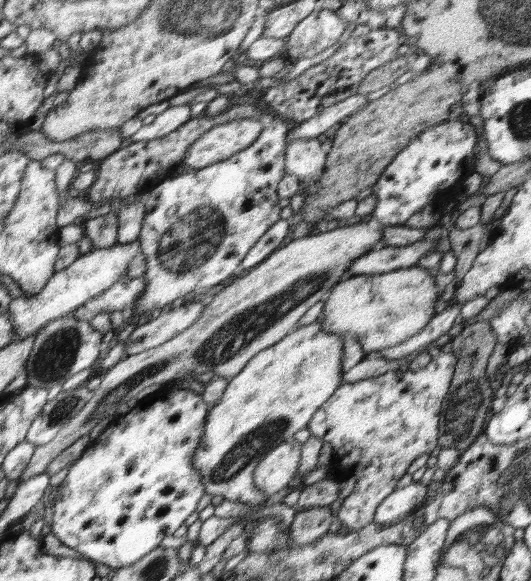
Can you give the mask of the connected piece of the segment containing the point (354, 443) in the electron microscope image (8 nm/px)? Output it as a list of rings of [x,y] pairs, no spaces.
[[[441,352],[426,367],[416,371],[398,369],[352,383],[344,381],[312,417],[308,425],[311,435],[334,447],[332,467],[336,474],[354,477],[354,489],[343,499],[335,518],[351,532],[372,524],[376,509],[408,477],[408,469],[424,453],[431,454],[440,446],[439,415],[455,365],[456,356],[452,352]]]

